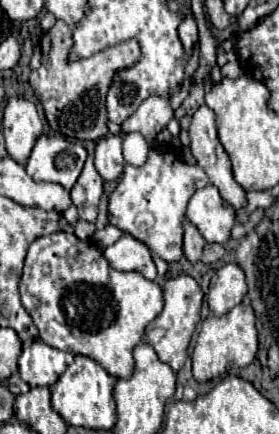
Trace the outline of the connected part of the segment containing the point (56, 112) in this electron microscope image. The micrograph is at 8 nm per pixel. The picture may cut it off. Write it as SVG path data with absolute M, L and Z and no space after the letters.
M57 21L55 27L43 35L41 47L43 47L41 67L31 71L29 83L41 97L41 105L51 129L67 139L77 139L77 141L97 141L105 137L109 133L107 111L105 111L105 95L109 83L119 67L121 69L129 67L139 59L141 55L139 43L131 39L115 47L103 49L91 55L89 59L69 61L67 53L71 49L71 27L63 21Z

